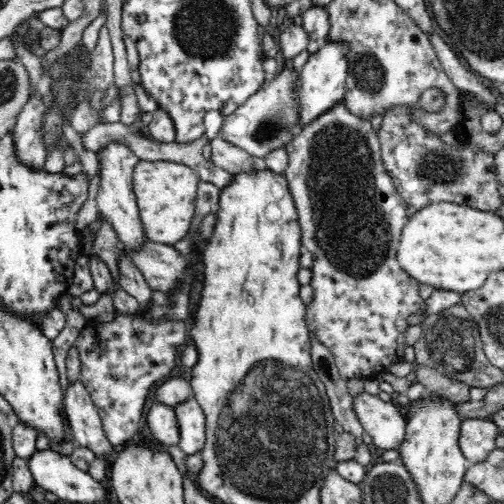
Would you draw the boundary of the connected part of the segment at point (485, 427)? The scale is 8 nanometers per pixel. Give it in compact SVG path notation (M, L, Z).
M466 419L460 424L458 446L470 463L482 462L496 448L498 427L488 419Z

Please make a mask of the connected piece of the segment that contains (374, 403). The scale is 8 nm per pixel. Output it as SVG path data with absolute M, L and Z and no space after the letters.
M363 391L353 398L352 409L378 449L398 449L404 440L407 416L400 414L395 402L384 402L378 395Z

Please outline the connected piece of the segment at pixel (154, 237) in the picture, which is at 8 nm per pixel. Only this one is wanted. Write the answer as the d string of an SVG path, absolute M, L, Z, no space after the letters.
M141 160L135 166L132 184L148 241L173 246L188 234L194 218L198 181L196 171L184 163Z

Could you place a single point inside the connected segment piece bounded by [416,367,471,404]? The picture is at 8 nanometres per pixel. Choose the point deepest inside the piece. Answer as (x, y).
(435, 383)

